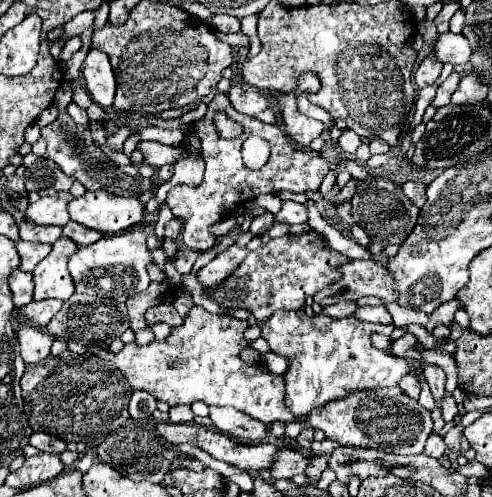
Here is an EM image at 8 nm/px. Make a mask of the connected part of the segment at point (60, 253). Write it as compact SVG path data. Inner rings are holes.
M61 236L53 244L51 254L43 258L33 270L33 280L35 280L33 300L45 300L45 298L69 300L71 298L71 294L75 292L75 284L69 274L67 262L69 262L69 256L75 254L75 250L77 250L77 244L65 236Z

